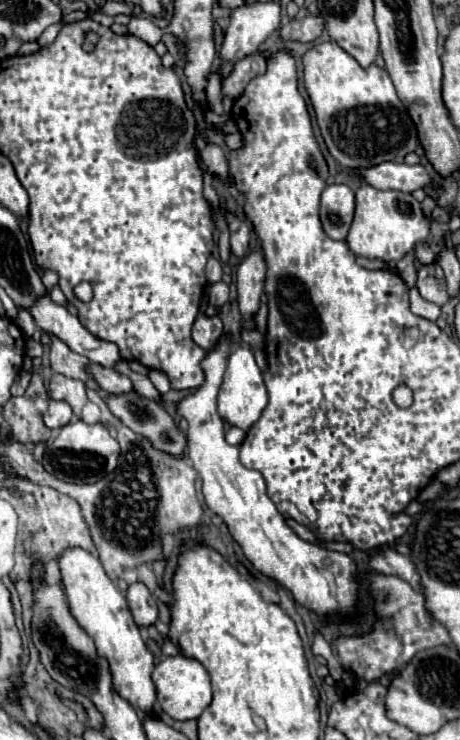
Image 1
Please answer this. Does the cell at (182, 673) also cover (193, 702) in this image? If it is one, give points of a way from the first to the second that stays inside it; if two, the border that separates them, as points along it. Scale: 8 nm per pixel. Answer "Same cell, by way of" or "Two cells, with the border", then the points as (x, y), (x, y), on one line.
Same cell, by way of (192, 688)

